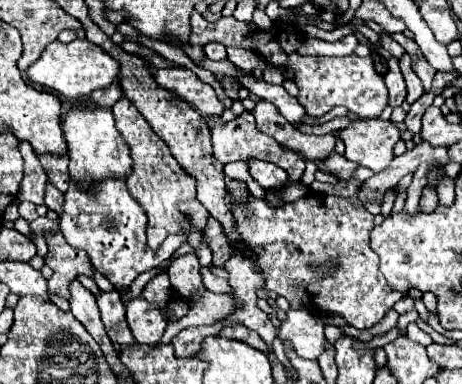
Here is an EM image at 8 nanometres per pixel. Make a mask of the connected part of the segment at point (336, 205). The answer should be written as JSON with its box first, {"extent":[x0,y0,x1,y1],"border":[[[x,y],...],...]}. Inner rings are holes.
{"extent":[173,195,405,357],"border":[[[311,195],[293,203],[285,203],[279,209],[271,209],[263,199],[251,197],[251,213],[239,209],[231,197],[227,197],[235,219],[237,233],[243,237],[247,247],[257,255],[255,265],[241,257],[239,251],[225,263],[229,273],[229,285],[233,287],[233,297],[243,307],[235,311],[221,323],[209,327],[187,327],[173,337],[175,357],[191,357],[199,351],[203,337],[219,335],[227,323],[243,323],[245,327],[257,331],[261,339],[271,345],[275,339],[275,327],[267,313],[257,309],[257,291],[263,287],[277,287],[277,295],[289,299],[293,309],[317,309],[327,313],[343,313],[343,319],[355,329],[371,329],[377,325],[391,307],[405,295],[387,285],[379,269],[379,257],[369,247],[369,235],[373,231],[373,215],[365,209],[353,205],[351,199],[343,197],[323,197]],[[327,259],[339,259],[339,269],[335,277],[319,279],[311,269],[311,263],[323,263]],[[311,301],[311,303],[309,303]]]}

